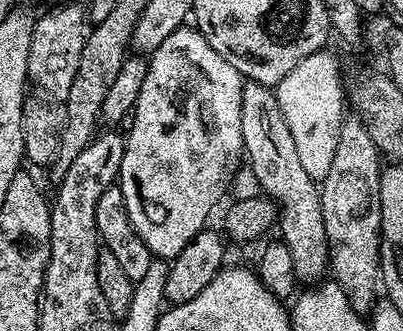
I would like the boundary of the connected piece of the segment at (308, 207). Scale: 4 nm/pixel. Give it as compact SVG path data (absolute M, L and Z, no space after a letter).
M252 81L246 82L241 88L241 132L243 133L243 151L247 156L247 167L253 178L256 180L256 186L265 191L264 194L268 198L274 200L279 208L279 231L281 227L280 238L289 247L291 253L291 261L294 263L294 269L298 276L303 275L321 275L326 274L329 267L329 240L325 238L325 222L323 221L323 213L321 212L321 197L319 194L318 184L307 173L307 169L303 169L303 161L299 161L299 153L295 149L295 137L291 137L291 129L287 129L287 121L283 117L283 109L279 109L279 101L277 100L277 92L274 88L265 87L261 83Z

